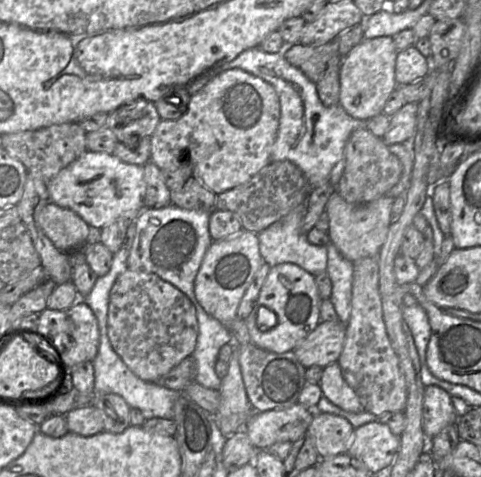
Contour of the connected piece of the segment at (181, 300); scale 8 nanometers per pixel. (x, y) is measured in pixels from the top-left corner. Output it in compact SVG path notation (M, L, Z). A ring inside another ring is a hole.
M127 269L117 277L110 291L108 336L114 351L138 378L156 383L183 359L192 356L198 338L196 309L184 293L156 274Z

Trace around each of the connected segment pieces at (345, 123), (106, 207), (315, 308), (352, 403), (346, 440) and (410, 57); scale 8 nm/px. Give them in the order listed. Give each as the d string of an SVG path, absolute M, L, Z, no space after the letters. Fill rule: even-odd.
M260 48L245 50L235 59L208 70L198 77L202 78L201 81L193 81L189 85L189 95L195 95L219 72L234 68L262 78L274 87L279 96L280 119L271 161L290 161L299 167L308 180L310 191L328 182L333 167L344 157L344 148L350 135L357 129L366 128L368 120L351 117L339 103L324 106L316 84L291 65L282 52L268 53Z
M86 150L47 183L49 201L77 213L89 226L101 229L119 217L136 220L145 208L143 166L121 161L113 154Z
M282 263L271 267L260 290L257 305L245 319L251 342L274 353L293 351L320 322L321 300L314 275L292 263ZM258 306L265 306L276 314L277 324L273 328L267 331L261 331L258 328Z
M338 362L323 368L319 386L322 395L341 409L353 413L365 411L357 393L345 381Z
M314 410L307 429L320 459L327 459L347 452L355 428L344 417Z
M414 46L398 51L396 56L395 79L397 84L410 84L424 76L432 69L429 58L423 56Z

